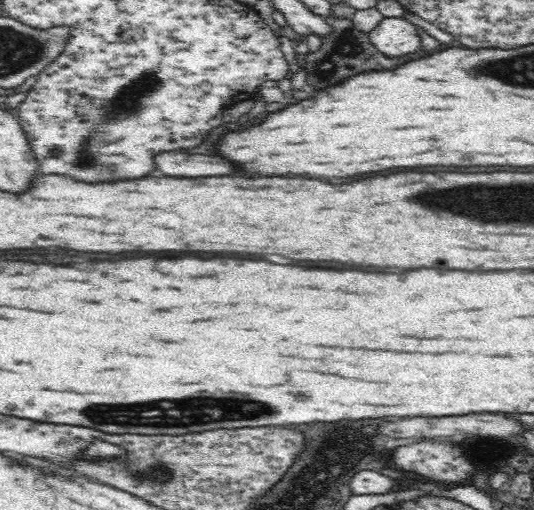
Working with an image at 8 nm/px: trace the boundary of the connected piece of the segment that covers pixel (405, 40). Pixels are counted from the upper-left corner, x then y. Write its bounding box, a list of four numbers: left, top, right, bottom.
[368,16,418,55]

